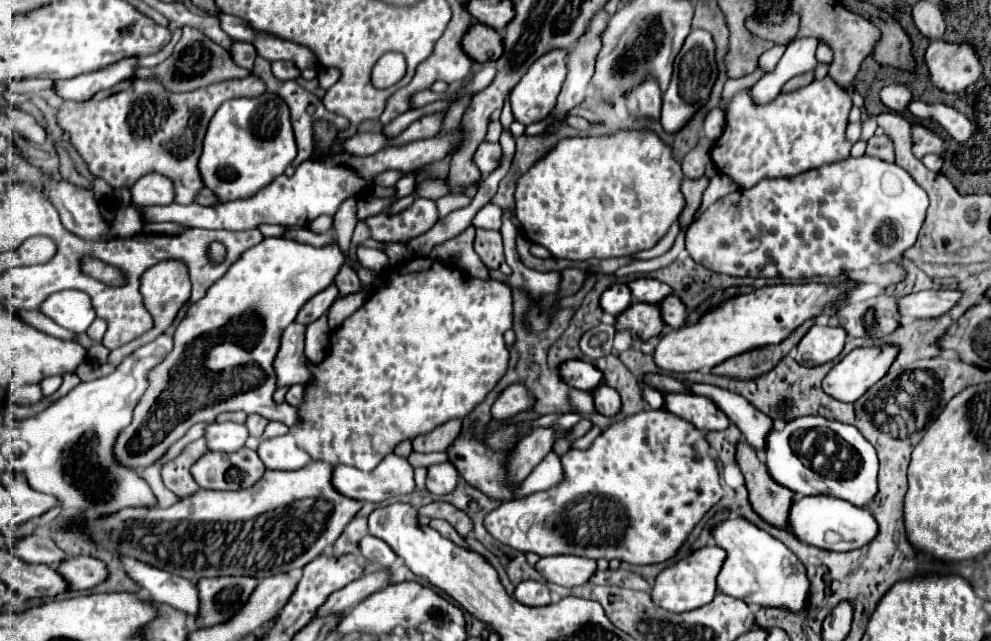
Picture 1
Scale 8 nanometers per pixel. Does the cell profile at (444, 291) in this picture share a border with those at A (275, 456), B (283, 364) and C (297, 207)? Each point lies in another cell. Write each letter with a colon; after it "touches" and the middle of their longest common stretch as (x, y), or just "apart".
A: touches (300, 447)
B: touches (308, 371)
C: apart

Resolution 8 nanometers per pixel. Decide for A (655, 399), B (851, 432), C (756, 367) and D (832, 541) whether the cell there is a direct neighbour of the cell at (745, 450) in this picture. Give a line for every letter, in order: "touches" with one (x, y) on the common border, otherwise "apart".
A: apart
B: touches (774, 480)
C: apart
D: touches (789, 510)

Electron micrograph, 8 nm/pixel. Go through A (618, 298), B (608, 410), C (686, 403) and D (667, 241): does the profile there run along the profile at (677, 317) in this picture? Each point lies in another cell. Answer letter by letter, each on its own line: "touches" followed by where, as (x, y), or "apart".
A: apart
B: apart
C: apart
D: apart

